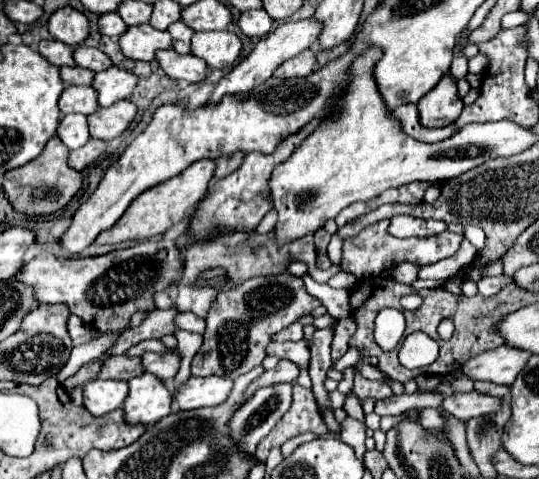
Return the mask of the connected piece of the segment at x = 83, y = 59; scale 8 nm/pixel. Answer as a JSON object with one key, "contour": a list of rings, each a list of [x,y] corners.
{"contour":[[[79,45],[77,49],[75,49],[75,53],[73,53],[73,59],[75,59],[75,63],[79,65],[79,67],[85,67],[85,69],[91,69],[91,71],[103,71],[105,67],[109,67],[111,65],[111,61],[109,61],[109,57],[103,53],[103,51],[99,51],[99,49],[95,49],[95,47],[87,47],[87,45]]]}

